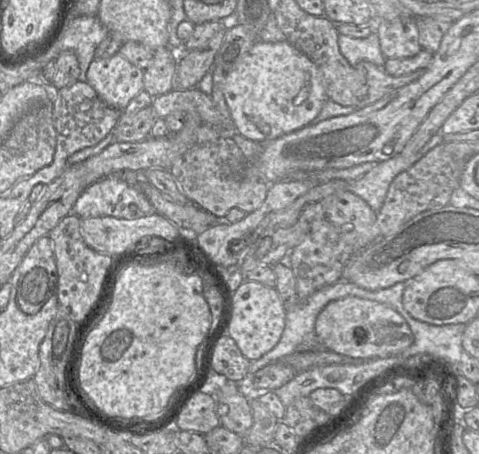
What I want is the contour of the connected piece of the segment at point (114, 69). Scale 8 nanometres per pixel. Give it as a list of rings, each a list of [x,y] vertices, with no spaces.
[[[119,54],[95,58],[86,72],[86,82],[107,105],[122,111],[144,90],[144,70]]]

